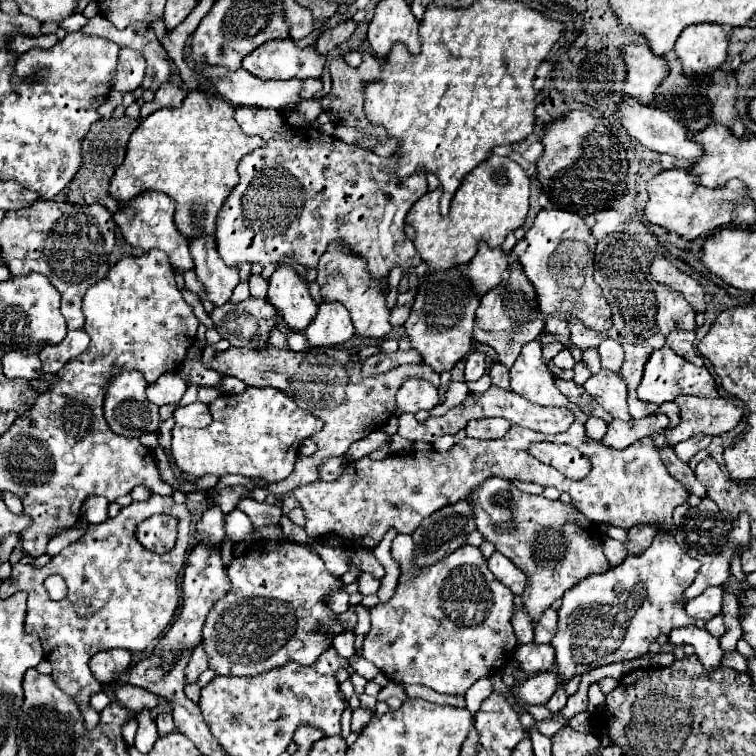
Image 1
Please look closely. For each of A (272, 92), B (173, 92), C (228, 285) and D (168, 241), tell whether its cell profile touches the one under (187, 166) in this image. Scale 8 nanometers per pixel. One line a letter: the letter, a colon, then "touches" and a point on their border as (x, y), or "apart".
A: touches (223, 98)
B: touches (165, 107)
C: touches (201, 235)
D: touches (174, 207)

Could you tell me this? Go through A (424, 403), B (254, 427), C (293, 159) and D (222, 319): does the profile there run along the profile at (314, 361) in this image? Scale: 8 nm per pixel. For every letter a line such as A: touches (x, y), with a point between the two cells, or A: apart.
A: touches (403, 382)
B: touches (293, 401)
C: apart
D: touches (250, 346)

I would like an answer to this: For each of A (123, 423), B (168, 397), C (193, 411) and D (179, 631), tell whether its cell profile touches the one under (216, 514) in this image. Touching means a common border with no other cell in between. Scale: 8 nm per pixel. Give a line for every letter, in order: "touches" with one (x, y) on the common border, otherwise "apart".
A: apart
B: apart
C: apart
D: touches (208, 543)

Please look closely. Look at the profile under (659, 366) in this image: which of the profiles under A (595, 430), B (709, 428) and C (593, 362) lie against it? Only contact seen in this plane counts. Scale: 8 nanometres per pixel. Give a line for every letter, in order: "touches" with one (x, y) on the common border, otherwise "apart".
A: apart
B: touches (696, 395)
C: apart

